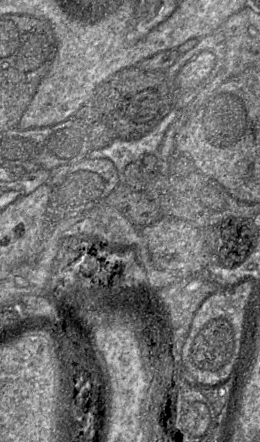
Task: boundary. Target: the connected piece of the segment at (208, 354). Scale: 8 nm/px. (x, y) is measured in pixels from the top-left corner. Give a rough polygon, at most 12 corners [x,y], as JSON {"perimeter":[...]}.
{"perimeter":[[225,319],[204,326],[192,359],[215,372],[231,358],[234,332]]}

